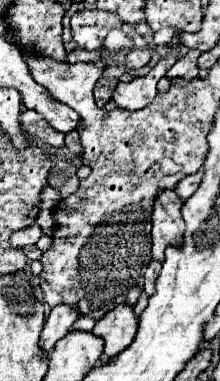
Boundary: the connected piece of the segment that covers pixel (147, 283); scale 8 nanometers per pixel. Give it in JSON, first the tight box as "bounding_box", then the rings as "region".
{"bounding_box":[144,261,161,297],"region":[[[149,261],[144,275],[144,291],[148,297],[155,292],[155,281],[159,271],[161,271],[161,261]]]}

